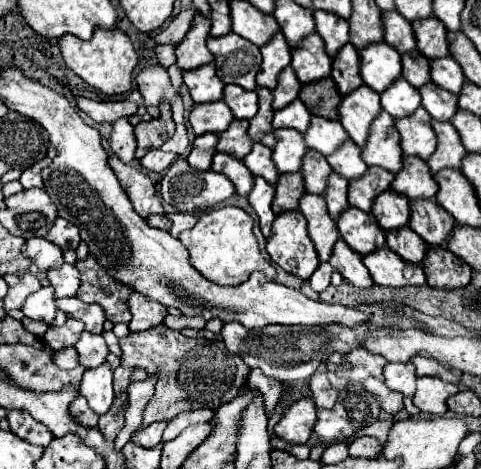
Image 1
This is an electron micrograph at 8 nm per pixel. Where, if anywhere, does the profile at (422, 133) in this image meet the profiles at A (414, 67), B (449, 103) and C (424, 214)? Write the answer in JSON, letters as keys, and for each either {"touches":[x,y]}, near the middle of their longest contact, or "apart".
{"A":"apart","B":{"touches":[427,111]},"C":"apart"}

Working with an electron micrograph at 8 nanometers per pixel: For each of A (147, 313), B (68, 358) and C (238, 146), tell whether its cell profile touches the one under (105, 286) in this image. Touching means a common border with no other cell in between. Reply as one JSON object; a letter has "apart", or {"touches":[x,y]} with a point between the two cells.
{"A":{"touches":[128,307]},"B":"apart","C":"apart"}

